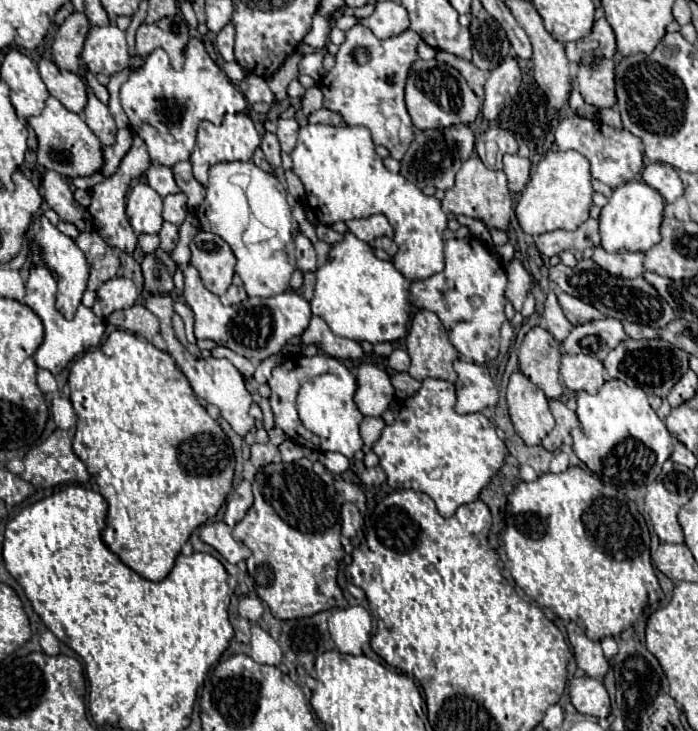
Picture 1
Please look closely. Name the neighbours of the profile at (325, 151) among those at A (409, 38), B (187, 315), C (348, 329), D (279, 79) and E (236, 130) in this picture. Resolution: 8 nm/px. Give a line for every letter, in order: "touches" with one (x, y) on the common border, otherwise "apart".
A: touches (364, 127)
B: apart
C: touches (400, 272)
D: apart
E: apart

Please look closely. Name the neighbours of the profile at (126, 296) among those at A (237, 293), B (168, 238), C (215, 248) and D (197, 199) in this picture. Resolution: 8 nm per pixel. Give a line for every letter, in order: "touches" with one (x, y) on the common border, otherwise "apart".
A: apart
B: apart
C: apart
D: apart

